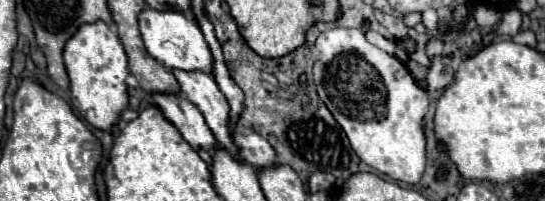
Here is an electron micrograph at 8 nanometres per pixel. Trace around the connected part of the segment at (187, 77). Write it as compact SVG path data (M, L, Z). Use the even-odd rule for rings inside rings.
M170 69L170 71L178 79L180 93L202 111L206 125L212 129L216 141L234 157L238 157L238 149L232 143L228 129L228 103L226 97L220 93L214 77L210 73L200 71L192 73L182 69Z

